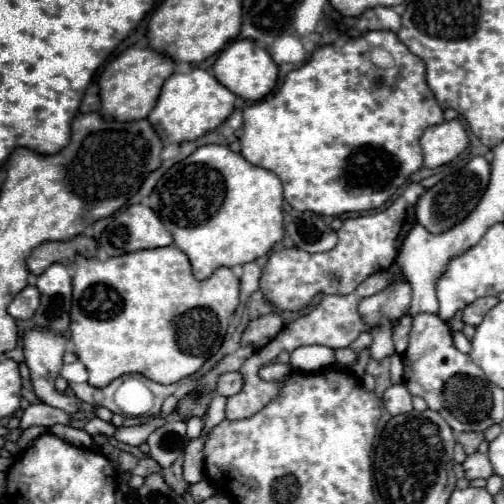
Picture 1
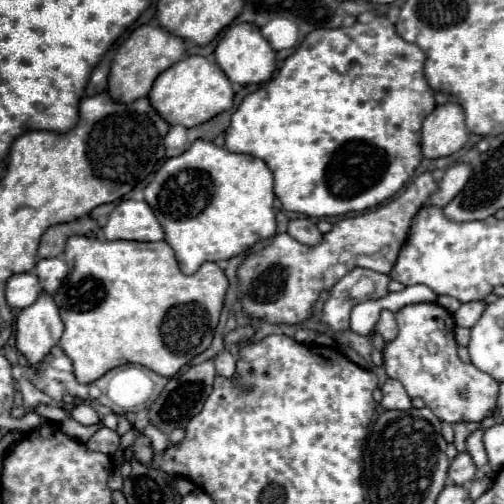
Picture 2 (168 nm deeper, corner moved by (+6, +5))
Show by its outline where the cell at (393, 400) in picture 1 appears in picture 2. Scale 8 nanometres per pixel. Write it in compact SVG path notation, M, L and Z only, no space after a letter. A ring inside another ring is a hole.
M387 379L381 391L383 391L381 405L385 409L411 409L411 397L397 379Z

